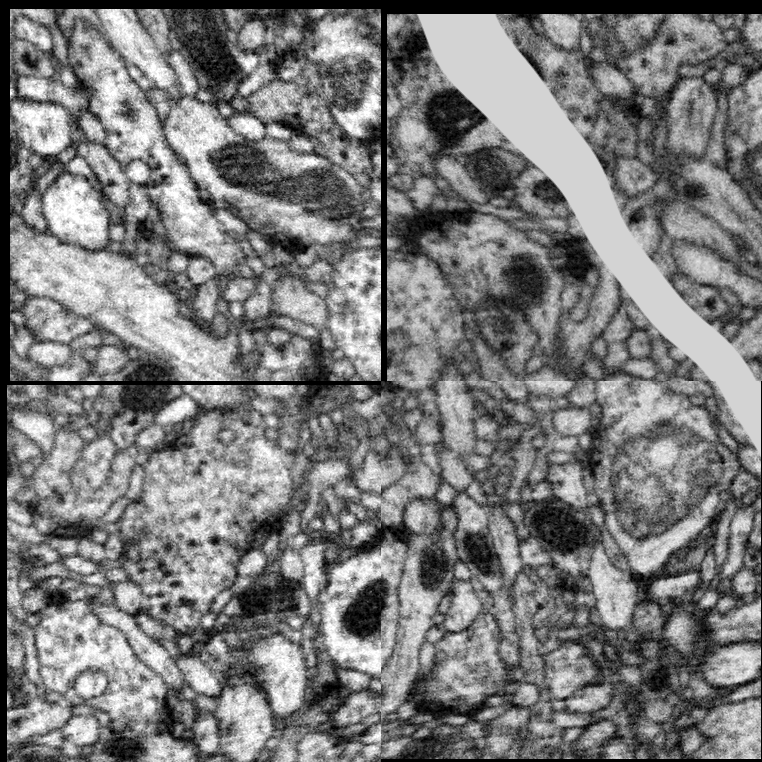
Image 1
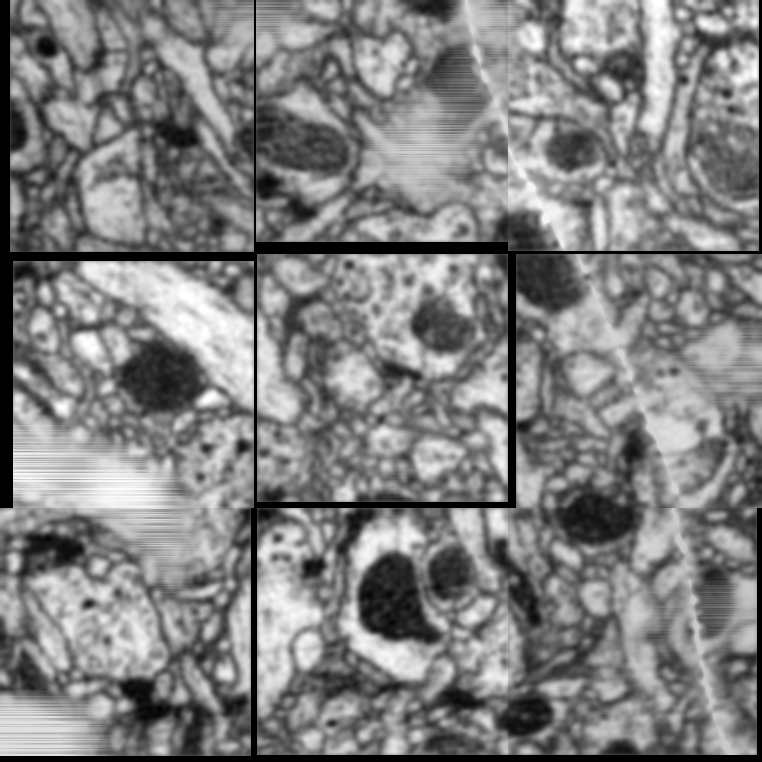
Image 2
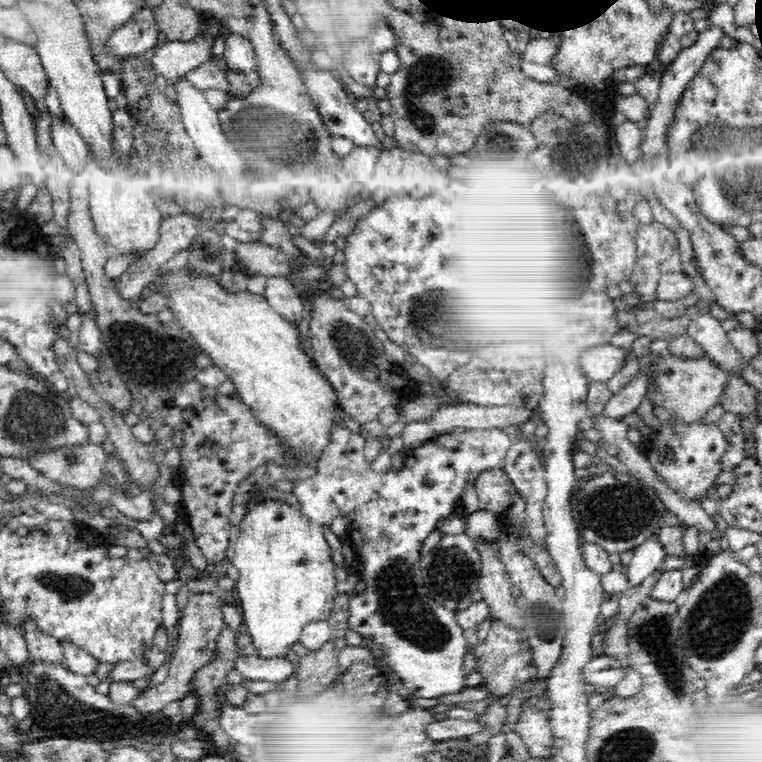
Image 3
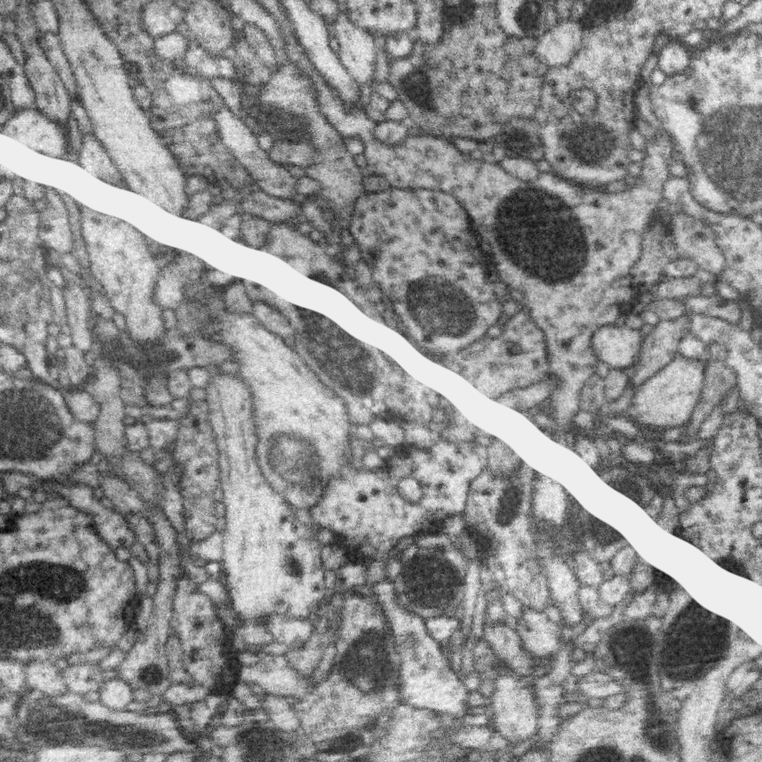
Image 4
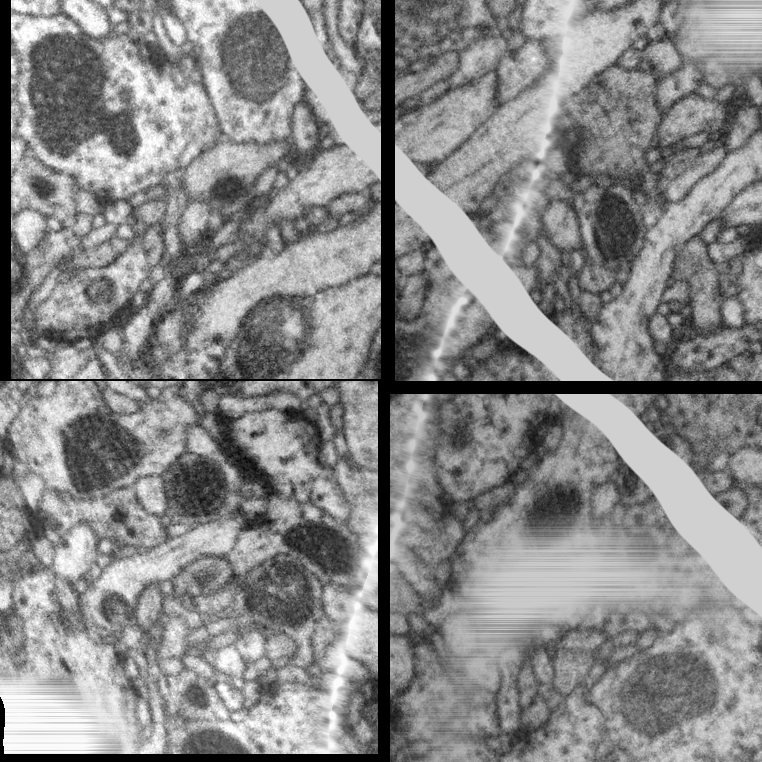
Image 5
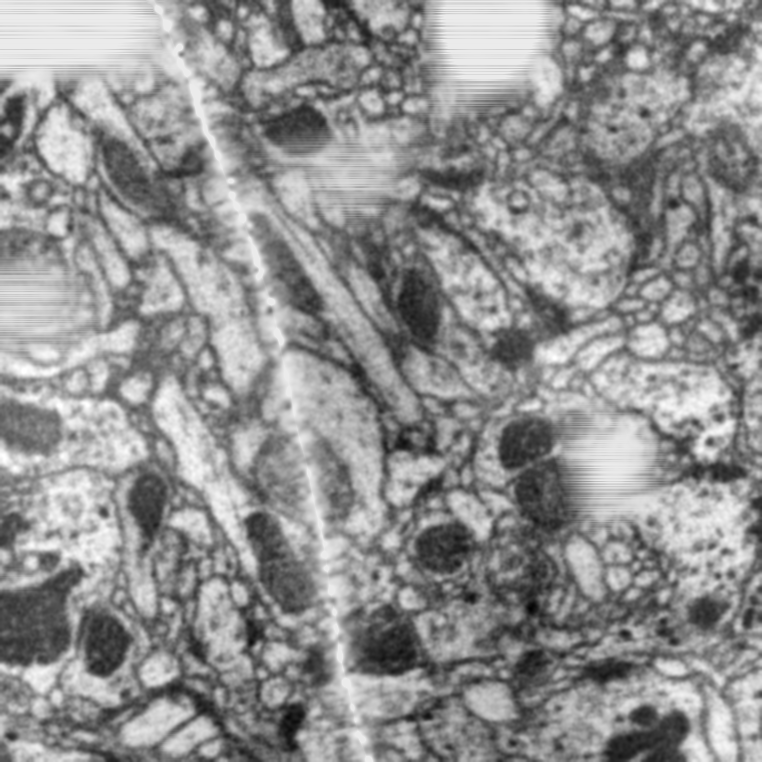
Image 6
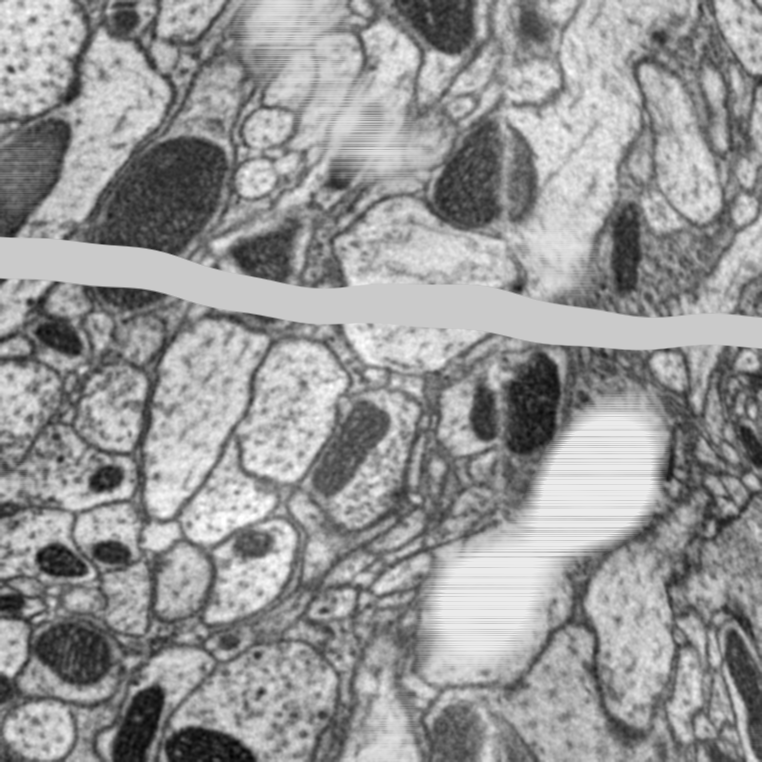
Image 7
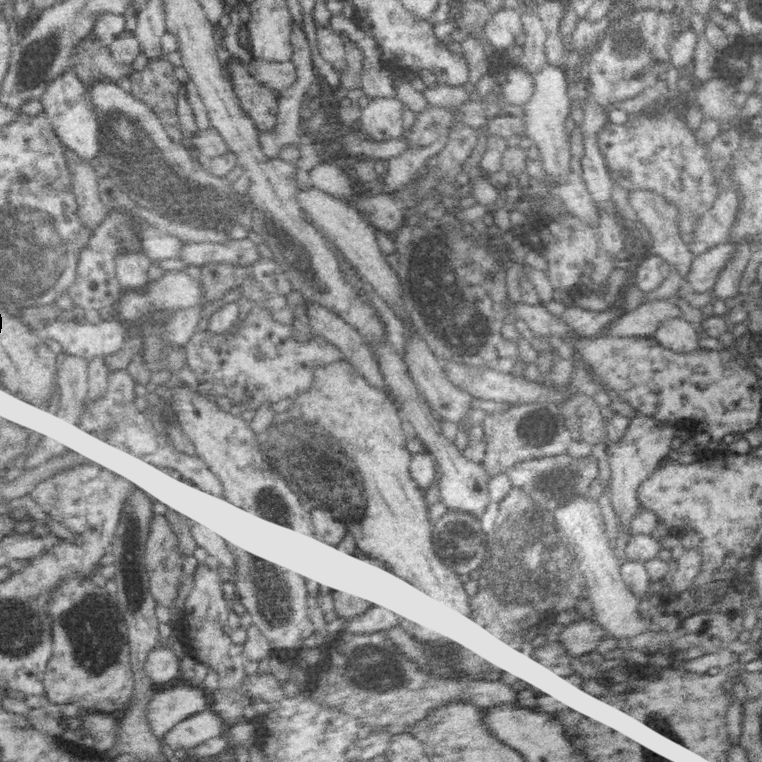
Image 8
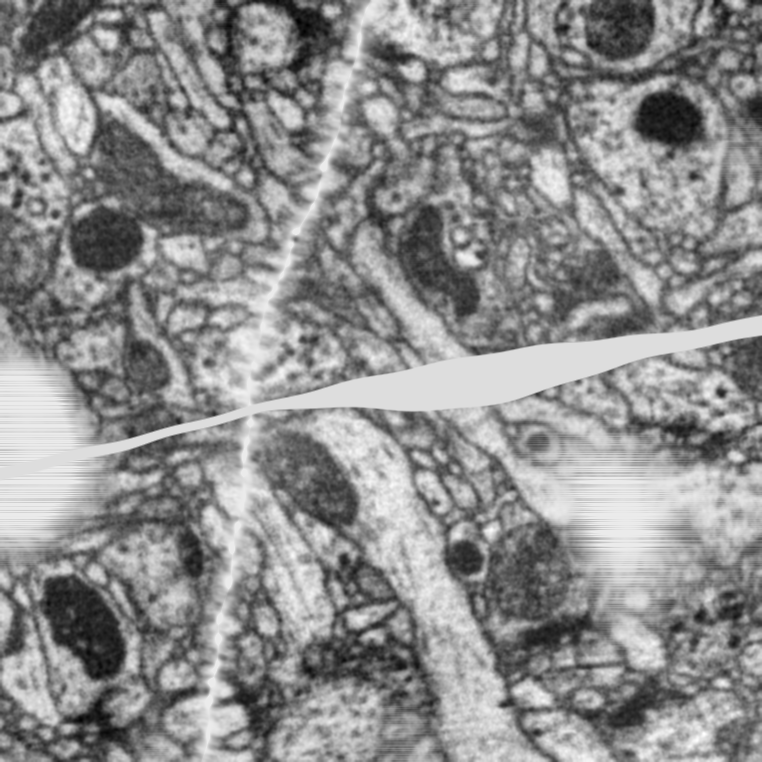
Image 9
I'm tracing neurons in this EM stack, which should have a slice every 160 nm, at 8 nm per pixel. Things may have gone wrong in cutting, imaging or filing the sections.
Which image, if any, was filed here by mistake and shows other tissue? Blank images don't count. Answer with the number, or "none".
7

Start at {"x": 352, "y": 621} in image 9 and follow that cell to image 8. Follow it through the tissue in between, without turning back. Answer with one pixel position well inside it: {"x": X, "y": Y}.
{"x": 380, "y": 619}

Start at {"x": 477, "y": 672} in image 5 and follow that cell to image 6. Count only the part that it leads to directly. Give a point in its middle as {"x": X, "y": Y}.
{"x": 681, "y": 306}

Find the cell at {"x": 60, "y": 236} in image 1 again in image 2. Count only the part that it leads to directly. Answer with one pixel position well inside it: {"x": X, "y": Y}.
{"x": 111, "y": 198}

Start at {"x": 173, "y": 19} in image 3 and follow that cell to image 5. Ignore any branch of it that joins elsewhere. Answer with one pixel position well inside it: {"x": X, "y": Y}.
{"x": 694, "y": 114}

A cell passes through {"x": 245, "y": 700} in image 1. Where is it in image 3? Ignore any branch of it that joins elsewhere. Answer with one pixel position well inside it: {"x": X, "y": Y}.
{"x": 287, "y": 579}

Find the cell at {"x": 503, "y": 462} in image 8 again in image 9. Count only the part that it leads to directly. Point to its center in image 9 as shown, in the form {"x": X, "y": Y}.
{"x": 535, "y": 440}

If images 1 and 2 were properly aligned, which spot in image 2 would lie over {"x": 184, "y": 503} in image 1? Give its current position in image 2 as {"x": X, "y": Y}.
{"x": 211, "y": 500}

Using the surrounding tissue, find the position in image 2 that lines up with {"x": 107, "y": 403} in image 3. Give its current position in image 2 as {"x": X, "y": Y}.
{"x": 112, "y": 416}

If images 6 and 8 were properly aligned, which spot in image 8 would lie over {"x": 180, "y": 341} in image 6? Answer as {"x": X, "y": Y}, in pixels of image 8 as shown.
{"x": 183, "y": 321}

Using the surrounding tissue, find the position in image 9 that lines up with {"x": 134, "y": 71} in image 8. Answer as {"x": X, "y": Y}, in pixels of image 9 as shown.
{"x": 121, "y": 68}

